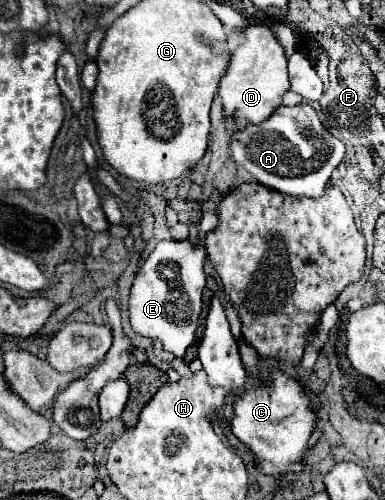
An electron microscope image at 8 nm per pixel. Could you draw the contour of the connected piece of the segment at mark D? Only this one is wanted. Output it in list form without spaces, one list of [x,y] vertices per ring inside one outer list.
[[[248,26],[246,40],[232,52],[228,70],[220,80],[218,94],[222,98],[224,112],[236,112],[240,126],[244,126],[244,122],[262,122],[264,118],[268,118],[276,110],[276,106],[282,104],[282,96],[290,88],[286,66],[288,58],[274,32],[268,26]]]

